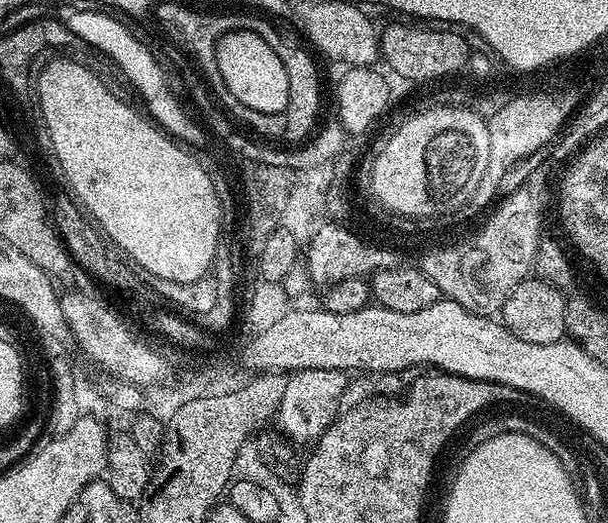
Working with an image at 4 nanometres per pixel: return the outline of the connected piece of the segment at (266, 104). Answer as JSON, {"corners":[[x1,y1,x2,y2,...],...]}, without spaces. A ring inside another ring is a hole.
{"corners":[[254,30,221,35,214,45,212,61,219,67,219,75,228,87,228,92,240,104,266,114,279,114,288,105,288,69,284,69,284,61,276,57,274,44,267,36]]}

